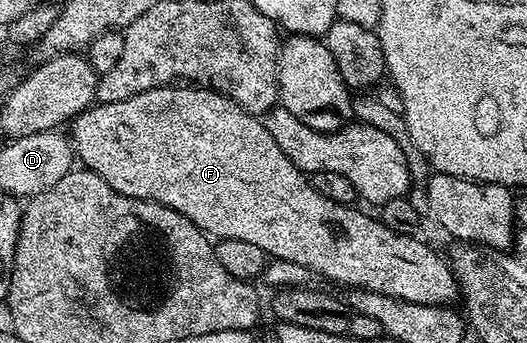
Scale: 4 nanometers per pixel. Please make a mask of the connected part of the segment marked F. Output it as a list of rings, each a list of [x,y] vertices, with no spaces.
[[[168,86],[145,90],[133,98],[125,98],[125,102],[96,103],[70,121],[70,128],[69,139],[73,145],[74,155],[82,167],[97,173],[102,180],[109,182],[109,186],[113,186],[113,190],[117,190],[121,194],[132,196],[138,200],[152,200],[158,204],[164,204],[166,208],[177,210],[182,216],[192,220],[208,237],[219,240],[253,242],[253,246],[261,246],[261,250],[265,250],[268,257],[285,262],[297,262],[297,266],[305,266],[309,271],[315,273],[316,277],[323,279],[324,276],[327,280],[348,284],[348,289],[351,290],[376,292],[418,304],[451,306],[456,303],[455,299],[457,301],[460,299],[461,284],[456,279],[450,263],[446,264],[429,245],[422,244],[419,238],[397,234],[385,227],[374,215],[366,216],[365,213],[358,212],[358,207],[338,204],[325,198],[325,194],[317,191],[314,183],[309,179],[308,173],[302,172],[300,168],[293,166],[293,162],[289,162],[289,158],[285,158],[281,146],[277,146],[277,142],[273,142],[273,134],[269,134],[266,123],[256,113],[245,111],[238,102],[229,99],[222,92],[214,91],[207,86]]]

